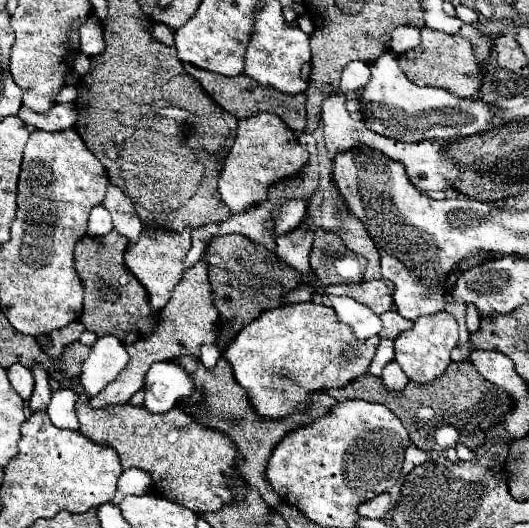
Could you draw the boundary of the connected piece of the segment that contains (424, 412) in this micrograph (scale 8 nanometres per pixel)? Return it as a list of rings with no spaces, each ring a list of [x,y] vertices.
[[[451,362],[447,372],[443,372],[443,376],[435,380],[435,384],[419,386],[409,382],[403,392],[389,392],[383,388],[379,378],[365,374],[343,388],[329,388],[325,390],[325,394],[333,396],[335,400],[359,398],[365,402],[387,406],[405,424],[409,438],[417,448],[437,452],[453,448],[457,442],[465,444],[467,448],[479,446],[485,440],[487,428],[495,426],[511,404],[511,398],[503,390],[497,390],[495,386],[487,384],[487,380],[479,376],[471,362]]]

